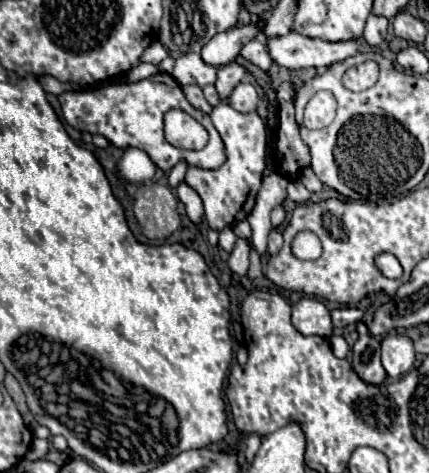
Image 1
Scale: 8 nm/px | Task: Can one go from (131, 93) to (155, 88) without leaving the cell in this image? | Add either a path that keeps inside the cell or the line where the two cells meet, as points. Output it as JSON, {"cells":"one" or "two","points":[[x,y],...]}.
{"cells":"one","points":[[147,90]]}

